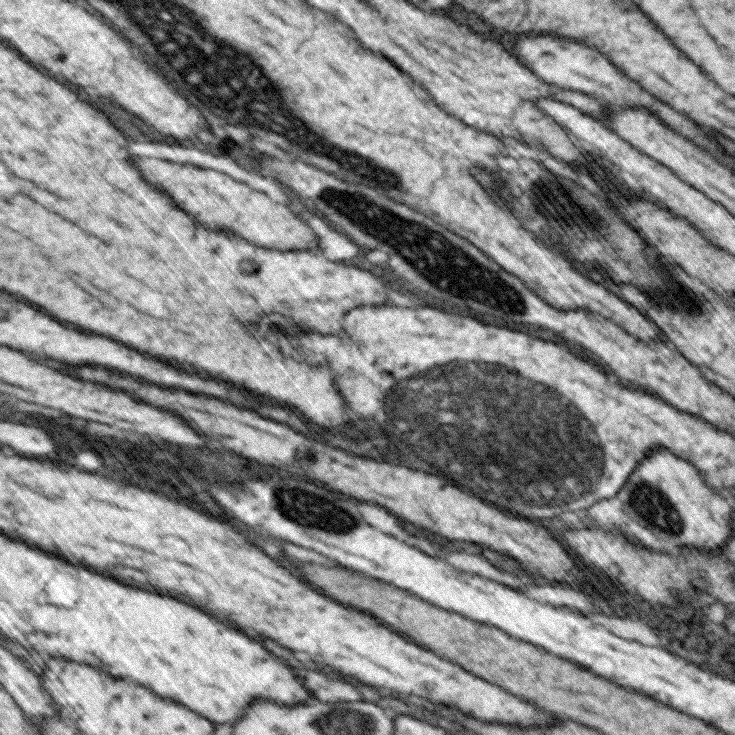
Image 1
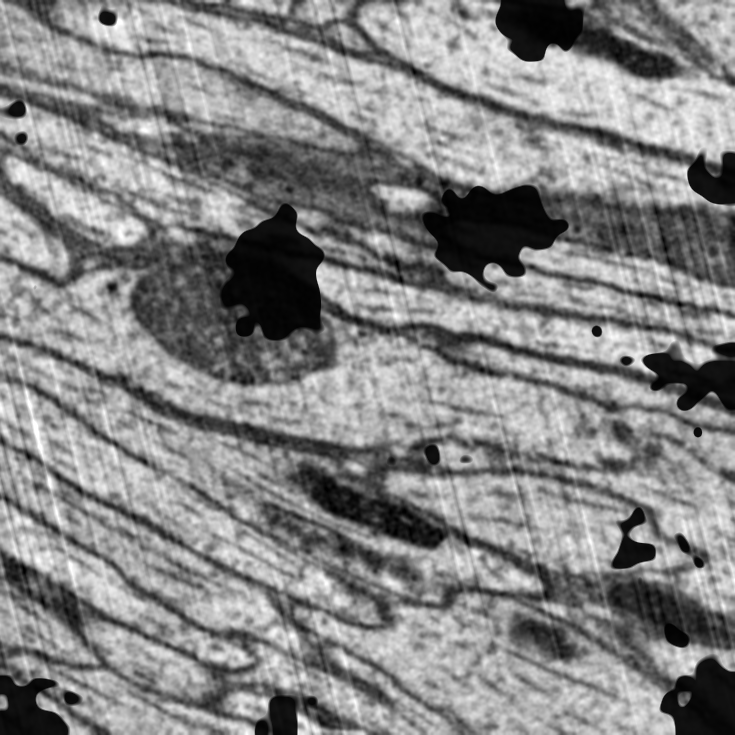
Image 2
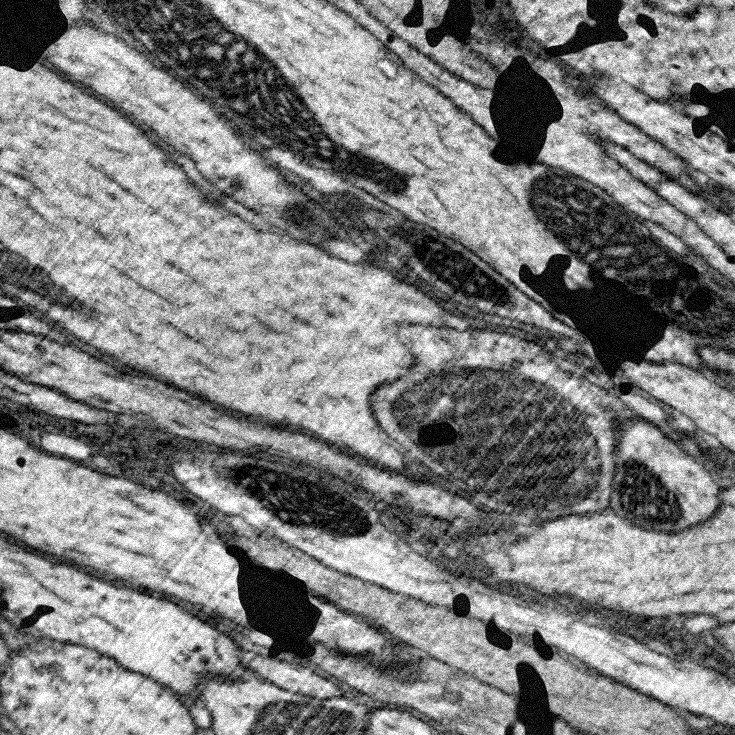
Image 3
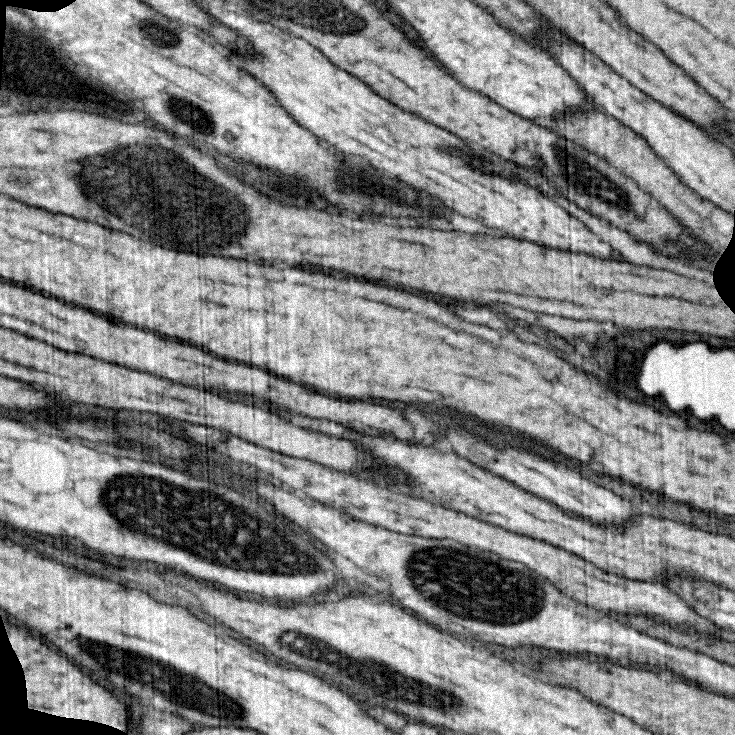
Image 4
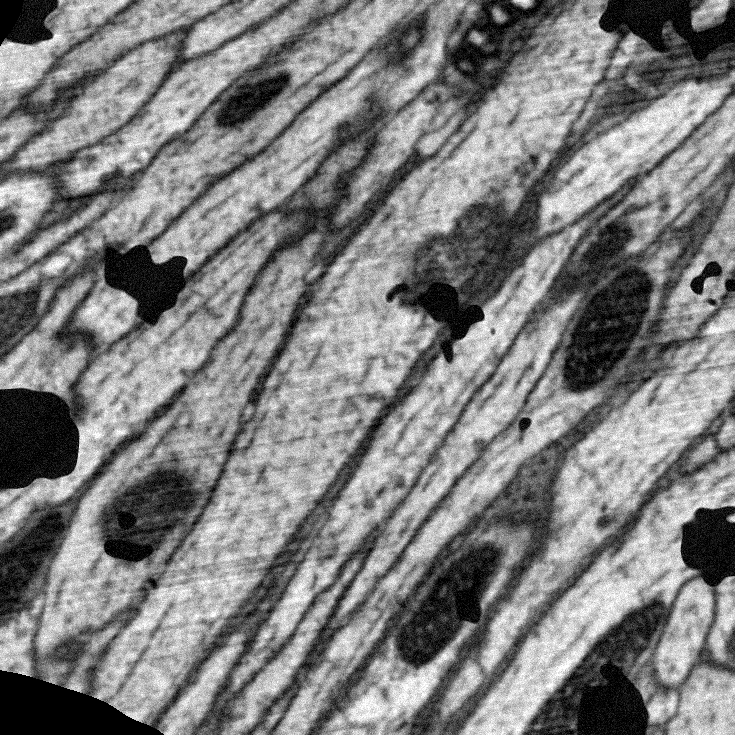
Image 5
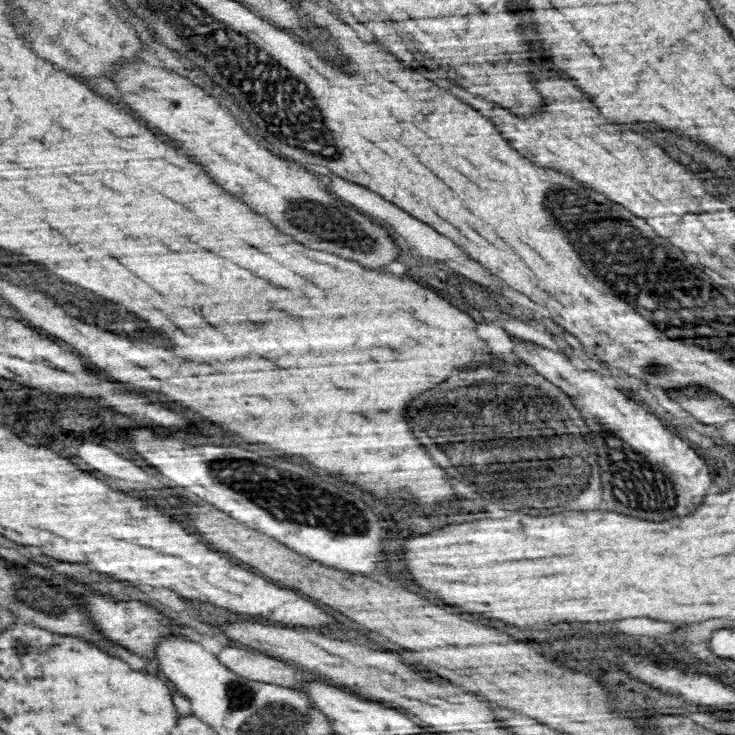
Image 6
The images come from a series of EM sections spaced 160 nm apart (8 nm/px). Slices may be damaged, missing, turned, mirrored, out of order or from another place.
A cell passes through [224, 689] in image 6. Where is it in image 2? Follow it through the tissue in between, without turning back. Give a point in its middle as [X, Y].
[333, 2]

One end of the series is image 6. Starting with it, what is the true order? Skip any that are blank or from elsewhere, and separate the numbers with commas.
6, 3, 1, 2, 5, 4

